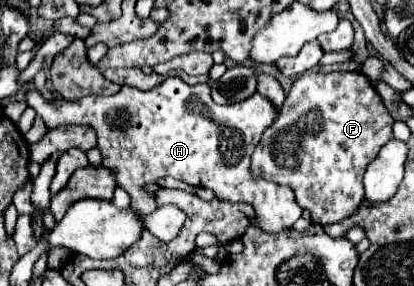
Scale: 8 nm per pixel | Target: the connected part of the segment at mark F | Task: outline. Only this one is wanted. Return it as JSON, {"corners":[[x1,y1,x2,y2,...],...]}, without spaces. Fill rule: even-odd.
{"corners":[[310,70,302,74,282,104,278,118,264,130,262,140,258,142,252,154,250,174,256,180,270,180,276,184,286,184,296,194,298,204,310,212,312,222,316,224,334,224,356,212,364,198,362,174,376,158,380,148,392,140,392,116,388,114,380,94,374,90,374,84,360,72,316,72]]}

